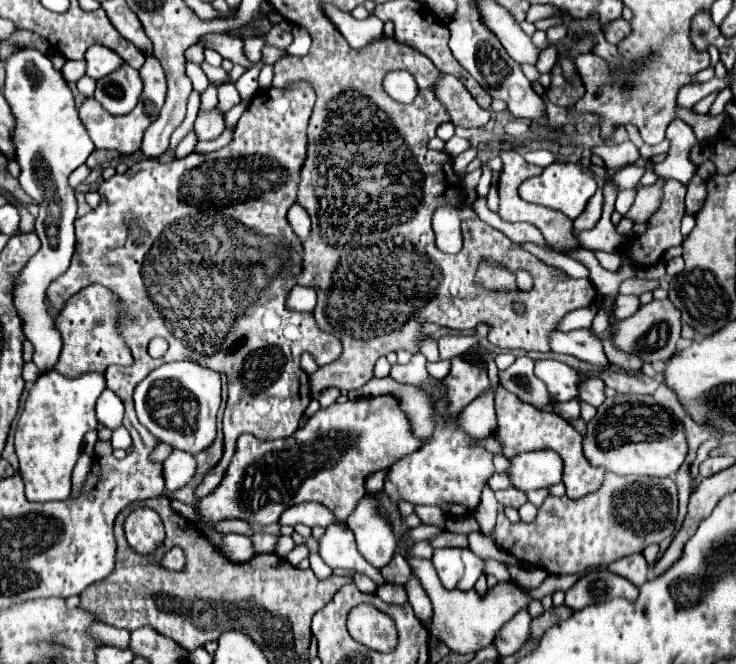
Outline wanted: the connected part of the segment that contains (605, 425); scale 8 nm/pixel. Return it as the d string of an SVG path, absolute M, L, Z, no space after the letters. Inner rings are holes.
M618 394L616 398L606 398L606 402L598 408L596 416L586 424L582 448L586 460L592 466L604 468L606 472L618 476L632 474L654 478L674 476L688 452L684 426L674 416L674 412L658 404L652 396L640 394ZM624 440L638 440L638 442L624 442Z

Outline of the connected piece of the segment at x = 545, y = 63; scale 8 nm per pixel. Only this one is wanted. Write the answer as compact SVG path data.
M550 46L540 53L536 64L536 68L540 74L549 73L551 71L556 63L557 55L558 52L555 46Z

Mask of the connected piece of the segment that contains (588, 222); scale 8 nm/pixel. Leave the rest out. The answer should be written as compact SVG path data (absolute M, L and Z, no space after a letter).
M598 190L598 192L590 198L586 210L574 220L574 232L576 232L576 236L578 236L580 232L584 232L584 230L592 230L592 228L598 224L600 216L602 216L602 202L604 202L604 198L602 198L602 192Z

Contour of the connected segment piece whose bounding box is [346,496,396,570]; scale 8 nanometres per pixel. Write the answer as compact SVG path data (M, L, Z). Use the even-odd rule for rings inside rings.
M368 496L360 500L356 512L346 522L356 536L358 552L378 570L388 566L396 552L396 540L392 540L388 524L384 524L380 516L372 516L372 504L368 504Z

